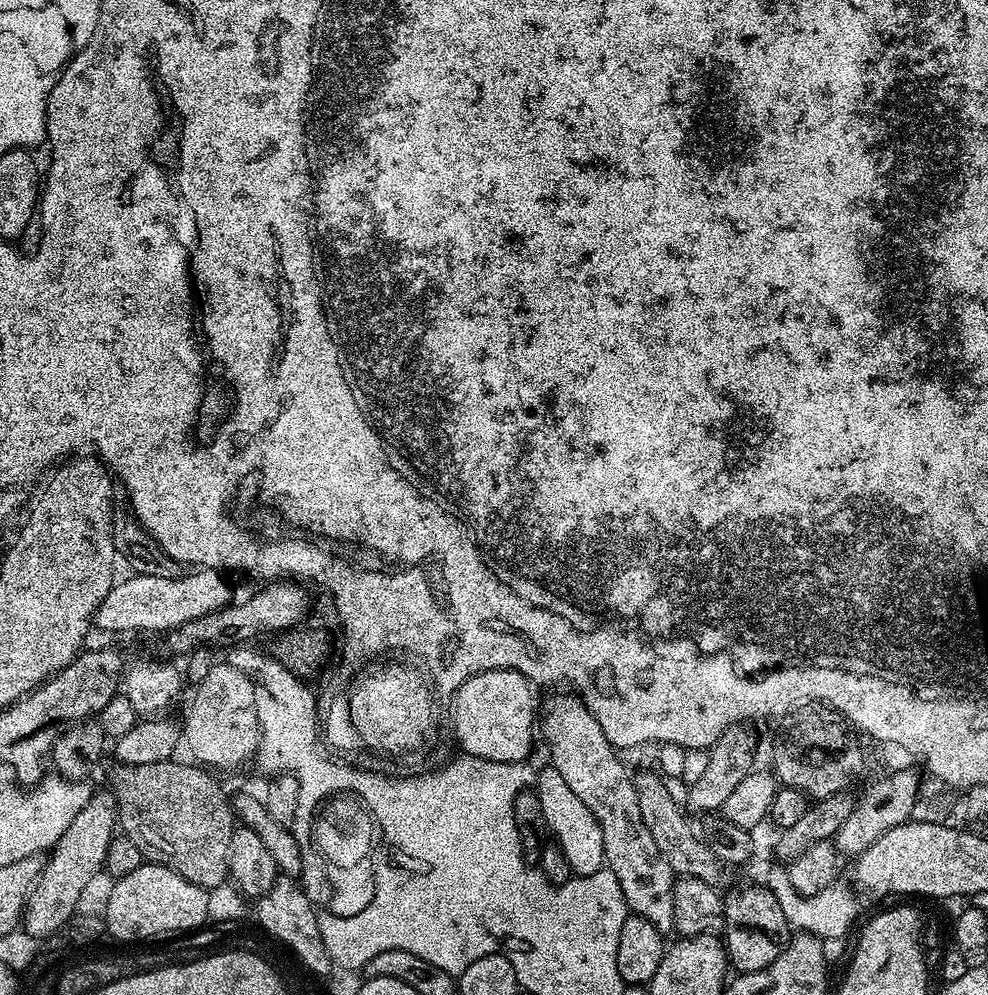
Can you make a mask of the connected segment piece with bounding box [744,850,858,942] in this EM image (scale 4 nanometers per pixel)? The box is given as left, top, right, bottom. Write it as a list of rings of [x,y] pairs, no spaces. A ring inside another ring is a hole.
[[[756,850],[744,865],[744,871],[751,879],[751,883],[765,887],[768,892],[774,894],[786,922],[795,931],[819,936],[820,939],[830,942],[832,938],[842,937],[850,928],[857,912],[858,904],[853,894],[838,882],[819,892],[818,895],[804,896],[794,890],[790,883],[790,876],[787,867],[776,861],[775,855],[771,852]]]

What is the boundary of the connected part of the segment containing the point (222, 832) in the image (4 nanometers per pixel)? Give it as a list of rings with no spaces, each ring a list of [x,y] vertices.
[[[163,760],[119,765],[112,786],[117,821],[123,835],[137,846],[145,861],[164,865],[198,887],[211,890],[223,885],[229,877],[229,844],[236,829],[236,818],[231,801],[227,800],[221,786],[210,776],[212,774],[203,767],[188,764],[180,764],[178,760]]]

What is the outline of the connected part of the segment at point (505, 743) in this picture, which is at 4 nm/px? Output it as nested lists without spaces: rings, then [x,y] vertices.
[[[493,668],[477,672],[453,693],[452,724],[460,750],[488,761],[523,763],[534,736],[534,696],[531,683],[521,672]]]

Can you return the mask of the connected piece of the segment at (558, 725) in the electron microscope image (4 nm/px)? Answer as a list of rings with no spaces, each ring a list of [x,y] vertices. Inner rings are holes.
[[[568,694],[569,696],[552,696],[544,704],[544,740],[548,743],[548,752],[552,755],[550,760],[551,767],[556,768],[558,774],[562,774],[562,779],[570,786],[570,789],[574,790],[574,793],[578,796],[579,801],[583,803],[590,810],[591,814],[594,814],[594,818],[598,822],[598,826],[602,830],[602,842],[604,843],[604,858],[606,861],[606,867],[614,874],[614,878],[618,878],[618,886],[622,886],[622,894],[624,895],[624,901],[628,904],[629,913],[646,918],[646,922],[650,922],[659,930],[662,934],[671,933],[674,928],[674,890],[673,885],[677,882],[677,877],[672,872],[669,863],[665,858],[662,858],[661,851],[657,849],[657,844],[650,838],[650,833],[646,830],[646,825],[642,822],[641,811],[638,810],[638,799],[635,793],[635,786],[633,784],[633,777],[628,774],[624,769],[624,764],[619,760],[617,749],[612,747],[612,744],[606,738],[606,734],[602,734],[602,726],[598,726],[598,722],[590,714],[590,710],[584,705],[584,703],[578,699],[575,695]]]

